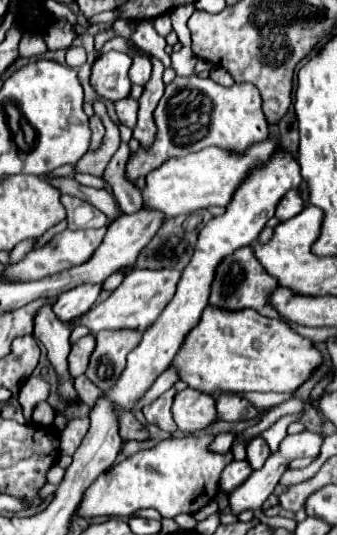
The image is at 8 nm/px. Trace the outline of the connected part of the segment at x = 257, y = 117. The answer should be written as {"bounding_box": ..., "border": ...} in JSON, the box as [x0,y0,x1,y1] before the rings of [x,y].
{"bounding_box":[127,74,269,182],"border":[[[195,74],[175,76],[165,86],[165,94],[159,100],[159,106],[155,108],[155,124],[155,144],[149,150],[139,148],[127,162],[127,176],[131,182],[159,168],[165,160],[199,152],[207,146],[245,150],[253,142],[265,140],[265,136],[269,134],[265,114],[261,108],[261,96],[253,84],[235,82],[233,86],[225,88],[213,82],[211,78],[201,78]]]}

